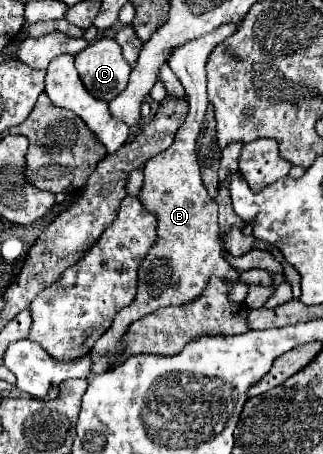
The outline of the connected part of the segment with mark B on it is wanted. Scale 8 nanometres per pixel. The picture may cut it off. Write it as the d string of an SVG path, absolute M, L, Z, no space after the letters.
M237 22L223 24L209 34L203 34L195 40L185 42L169 58L171 70L177 74L177 78L185 86L189 112L187 112L187 118L181 124L181 128L175 132L173 144L165 152L153 156L143 166L145 180L143 180L143 186L141 186L137 198L145 206L145 210L149 210L149 212L153 210L153 214L157 218L157 242L151 246L151 250L147 252L147 256L143 258L143 262L137 270L135 300L115 316L115 322L111 324L111 328L95 342L95 346L91 350L91 372L93 374L107 372L113 366L113 362L117 358L121 358L121 350L125 348L125 342L123 342L125 334L135 320L139 320L159 308L183 306L183 304L197 300L209 286L211 276L223 278L231 284L229 302L233 302L233 304L245 302L249 286L239 280L239 276L241 276L239 270L235 270L227 262L225 254L243 256L243 254L251 252L259 240L253 234L243 234L243 230L239 226L233 226L227 234L221 234L219 222L217 222L217 204L207 194L207 190L201 182L197 148L195 148L195 140L199 136L205 110L209 106L207 72L205 72L207 60L209 60L213 48L217 44L221 44L225 38L229 38L231 34L235 34L239 26L241 26L241 22L239 24Z

